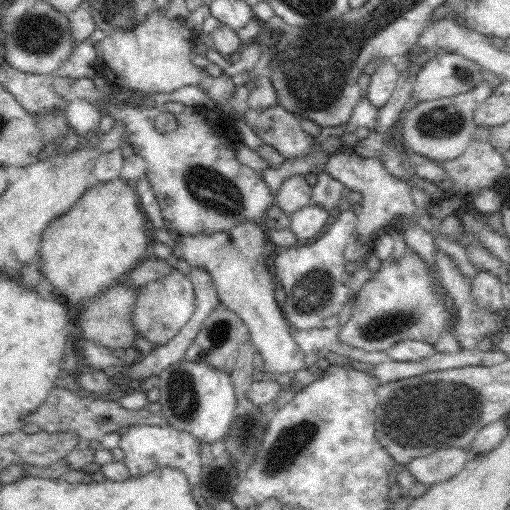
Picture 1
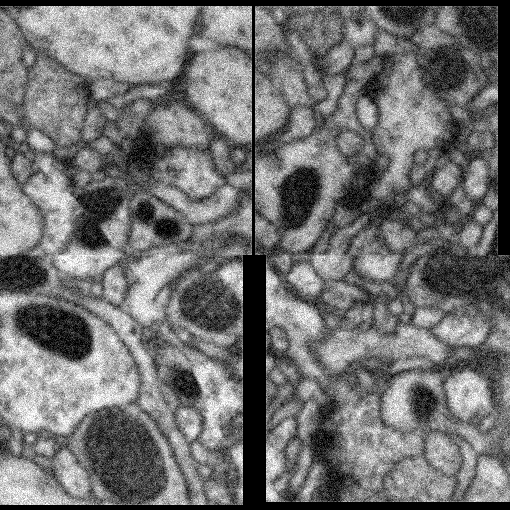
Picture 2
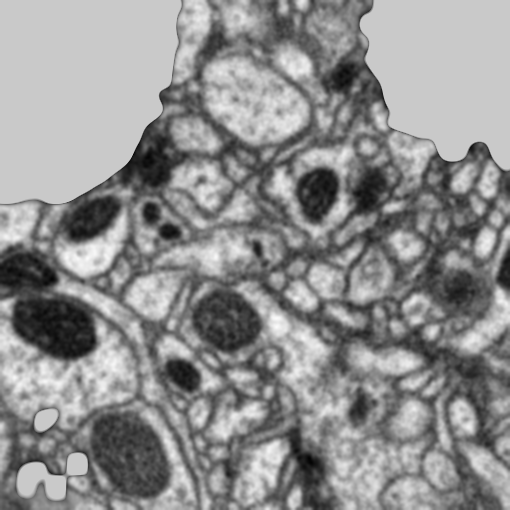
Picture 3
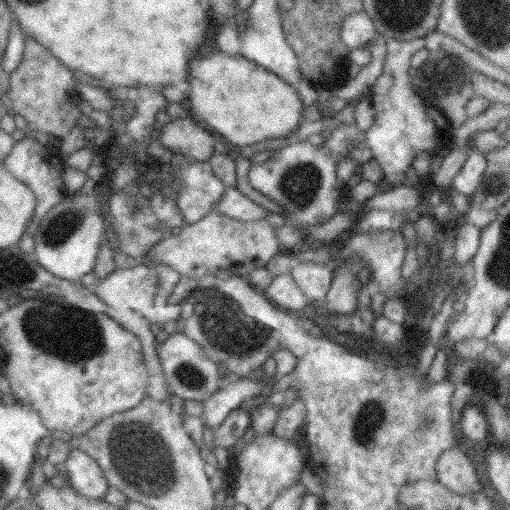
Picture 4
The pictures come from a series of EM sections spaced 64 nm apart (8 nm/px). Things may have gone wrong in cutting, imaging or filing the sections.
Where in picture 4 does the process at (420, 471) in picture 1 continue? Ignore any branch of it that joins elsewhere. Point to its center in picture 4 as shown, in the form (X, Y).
(83, 475)

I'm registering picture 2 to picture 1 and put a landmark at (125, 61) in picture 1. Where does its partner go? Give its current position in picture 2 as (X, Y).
(402, 86)

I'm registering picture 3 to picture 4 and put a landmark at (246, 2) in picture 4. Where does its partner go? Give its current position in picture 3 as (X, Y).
(260, 5)

